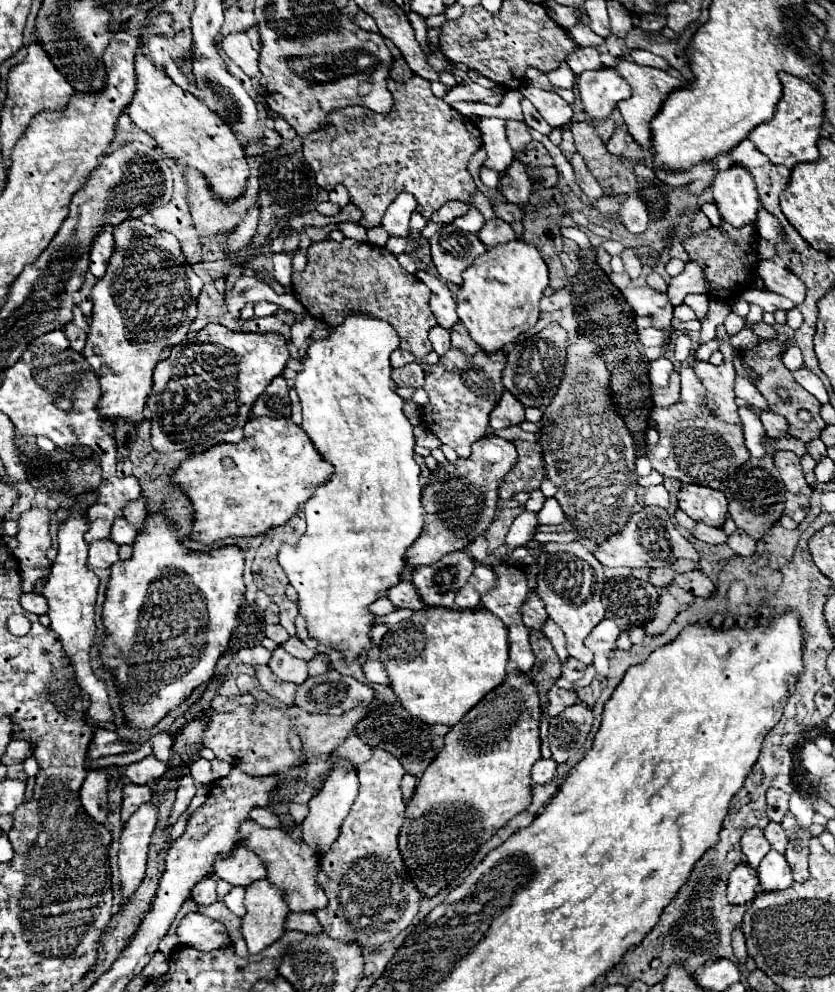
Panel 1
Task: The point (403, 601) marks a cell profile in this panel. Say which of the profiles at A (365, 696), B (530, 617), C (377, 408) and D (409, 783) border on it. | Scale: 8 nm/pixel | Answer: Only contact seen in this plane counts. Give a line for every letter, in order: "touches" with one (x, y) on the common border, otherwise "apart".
A: apart
B: apart
C: touches (394, 585)
D: apart

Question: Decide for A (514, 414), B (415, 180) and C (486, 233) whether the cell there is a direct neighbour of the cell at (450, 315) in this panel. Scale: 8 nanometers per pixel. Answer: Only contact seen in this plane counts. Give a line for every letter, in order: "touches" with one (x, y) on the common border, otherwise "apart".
A: apart
B: apart
C: apart

